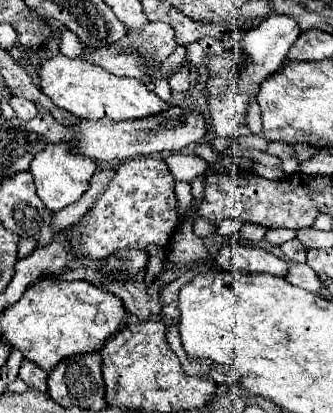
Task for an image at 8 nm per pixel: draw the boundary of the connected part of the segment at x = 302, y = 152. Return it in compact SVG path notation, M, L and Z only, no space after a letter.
M290 144L292 146L292 150L294 150L294 154L296 154L296 158L298 158L298 162L302 164L302 162L306 162L306 160L310 160L312 156L314 156L314 152L316 152L316 148L314 146L310 146L310 144Z

